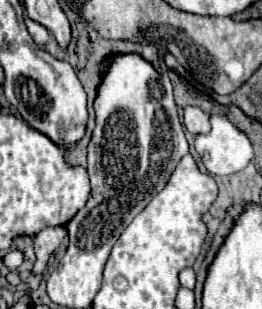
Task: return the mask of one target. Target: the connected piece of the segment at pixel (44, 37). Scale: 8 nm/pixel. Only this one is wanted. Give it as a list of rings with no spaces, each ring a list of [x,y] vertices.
[[[25,18],[25,24],[27,24],[27,30],[29,30],[31,38],[35,40],[35,44],[37,44],[39,48],[43,48],[43,46],[49,42],[49,32],[47,32],[47,28],[39,26],[37,22],[31,22],[31,18]]]

